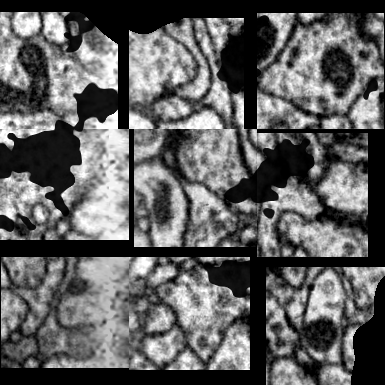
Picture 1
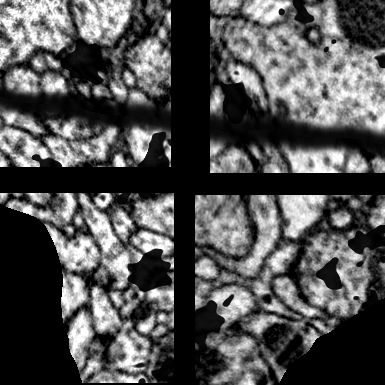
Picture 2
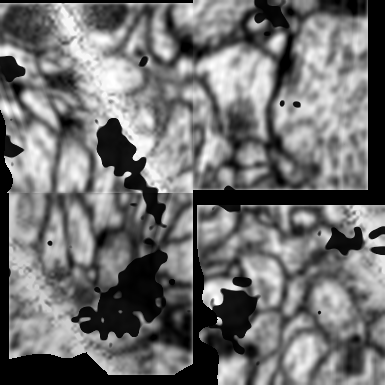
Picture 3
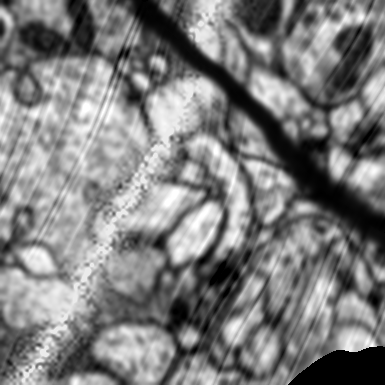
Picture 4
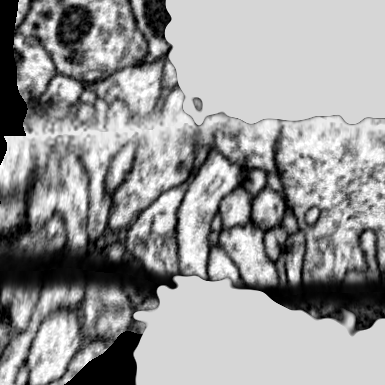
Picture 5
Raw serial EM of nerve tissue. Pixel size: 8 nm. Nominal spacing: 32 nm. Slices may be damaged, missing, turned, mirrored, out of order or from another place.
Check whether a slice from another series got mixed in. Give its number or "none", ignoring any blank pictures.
none

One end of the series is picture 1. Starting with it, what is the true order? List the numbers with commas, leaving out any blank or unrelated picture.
1, 5, 4, 2, 3

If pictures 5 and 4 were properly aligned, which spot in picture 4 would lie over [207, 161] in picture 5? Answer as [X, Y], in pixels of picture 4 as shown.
[215, 138]

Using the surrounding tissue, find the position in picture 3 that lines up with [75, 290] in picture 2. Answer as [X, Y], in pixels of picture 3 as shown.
[44, 143]

